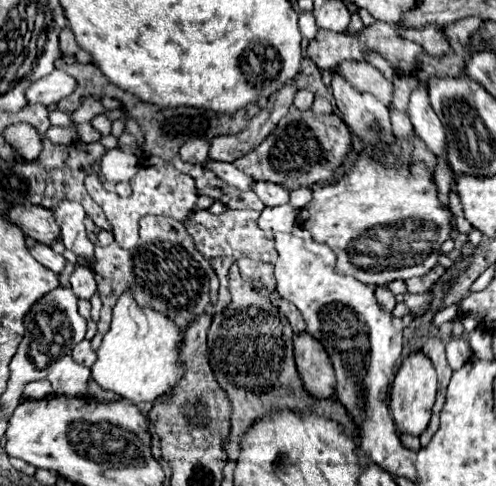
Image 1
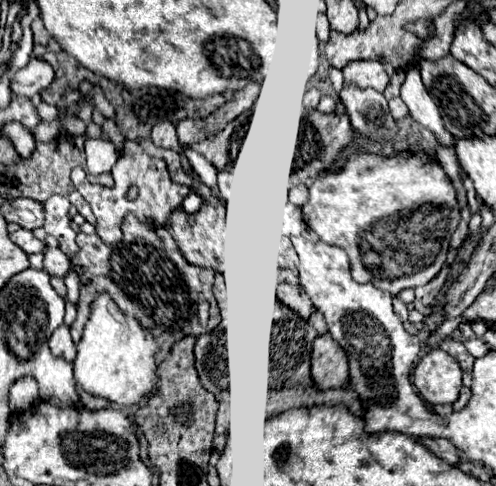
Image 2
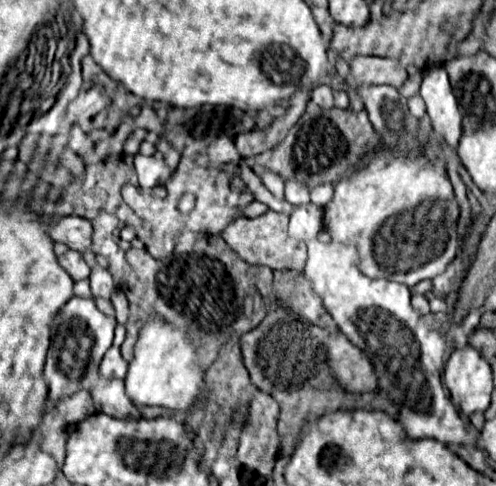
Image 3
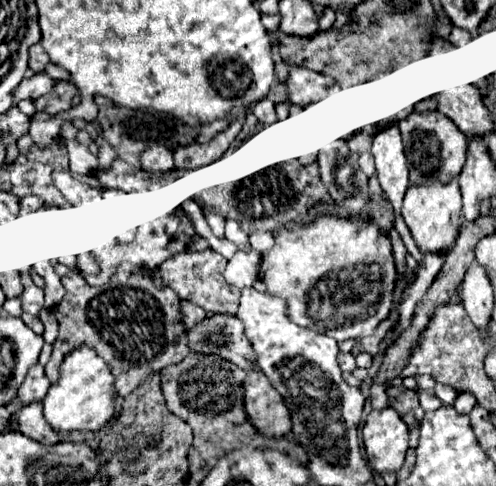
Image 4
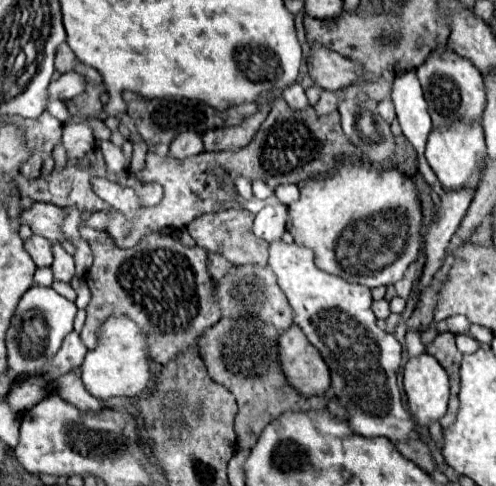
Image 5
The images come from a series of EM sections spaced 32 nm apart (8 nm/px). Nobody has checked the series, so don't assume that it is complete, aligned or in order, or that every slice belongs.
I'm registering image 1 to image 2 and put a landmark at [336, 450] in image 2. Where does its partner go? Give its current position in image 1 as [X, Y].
[331, 469]

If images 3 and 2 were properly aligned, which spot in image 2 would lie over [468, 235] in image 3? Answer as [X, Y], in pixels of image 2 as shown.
[459, 248]

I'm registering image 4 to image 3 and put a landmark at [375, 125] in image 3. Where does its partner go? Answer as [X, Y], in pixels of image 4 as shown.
[323, 178]

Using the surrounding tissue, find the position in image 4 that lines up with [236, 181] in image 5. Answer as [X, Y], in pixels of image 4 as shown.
[209, 220]

